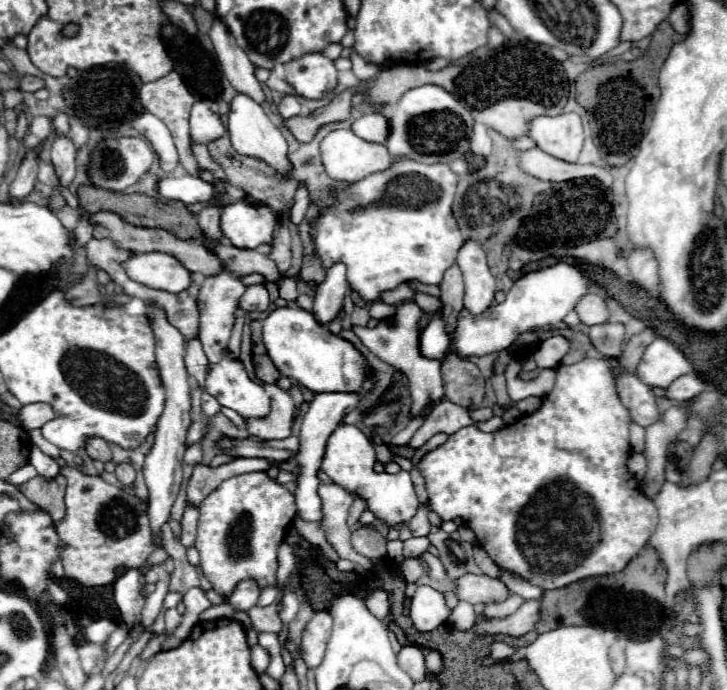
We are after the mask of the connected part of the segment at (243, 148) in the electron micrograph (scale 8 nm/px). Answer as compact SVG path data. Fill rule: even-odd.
M244 94L234 96L234 100L230 104L230 114L228 114L226 126L228 126L228 136L232 140L232 146L238 154L266 162L282 178L286 178L288 172L292 172L292 162L288 158L288 142L284 138L284 134L280 132L280 128L276 128L270 122L264 108L260 104L256 104L252 98L248 98Z

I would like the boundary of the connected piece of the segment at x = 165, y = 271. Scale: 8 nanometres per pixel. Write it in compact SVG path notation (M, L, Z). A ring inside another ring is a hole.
M164 252L136 254L124 264L124 270L132 280L166 292L184 292L192 284L192 274L184 264Z

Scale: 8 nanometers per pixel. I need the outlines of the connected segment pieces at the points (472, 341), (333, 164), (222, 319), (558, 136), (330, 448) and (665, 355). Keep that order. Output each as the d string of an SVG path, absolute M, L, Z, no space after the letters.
M566 262L554 264L552 272L538 270L538 272L526 274L514 282L514 286L510 288L502 304L490 306L480 316L472 316L468 310L462 310L458 318L458 328L452 336L444 332L442 316L434 314L430 324L422 330L422 336L420 336L422 356L442 360L446 352L456 350L460 356L472 358L472 356L484 356L484 354L506 350L512 346L512 342L520 334L564 320L564 316L576 306L578 298L586 294L588 288L590 288L590 282L574 266Z
M334 130L334 132L330 132L320 144L320 152L322 152L322 162L324 162L324 168L326 168L328 176L336 178L336 180L350 182L350 184L356 182L356 180L362 180L370 174L388 170L392 166L392 160L394 160L390 156L390 152L386 150L386 146L366 142L366 140L358 138L352 130Z
M220 272L214 278L204 278L202 286L200 286L200 294L198 294L198 310L200 310L200 328L198 328L198 336L200 342L204 346L204 352L208 356L210 362L218 362L224 356L224 350L228 346L232 328L234 328L234 320L236 320L236 310L240 304L240 296L244 294L246 286L240 282L240 278L232 276L230 272Z
M576 112L538 116L530 122L526 136L530 136L536 146L550 156L564 162L576 162L584 140L582 120Z
M342 424L328 438L322 472L326 472L328 478L334 484L342 486L350 496L364 500L366 510L370 510L386 528L394 528L396 524L410 522L412 516L416 516L418 512L418 498L410 480L410 474L404 470L396 474L376 472L374 464L376 464L374 446L356 426Z
M660 336L644 350L636 376L648 388L668 388L668 384L688 372L692 372L688 358L672 342Z

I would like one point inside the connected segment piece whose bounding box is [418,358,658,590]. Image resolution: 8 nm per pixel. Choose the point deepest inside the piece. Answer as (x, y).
(549, 497)

